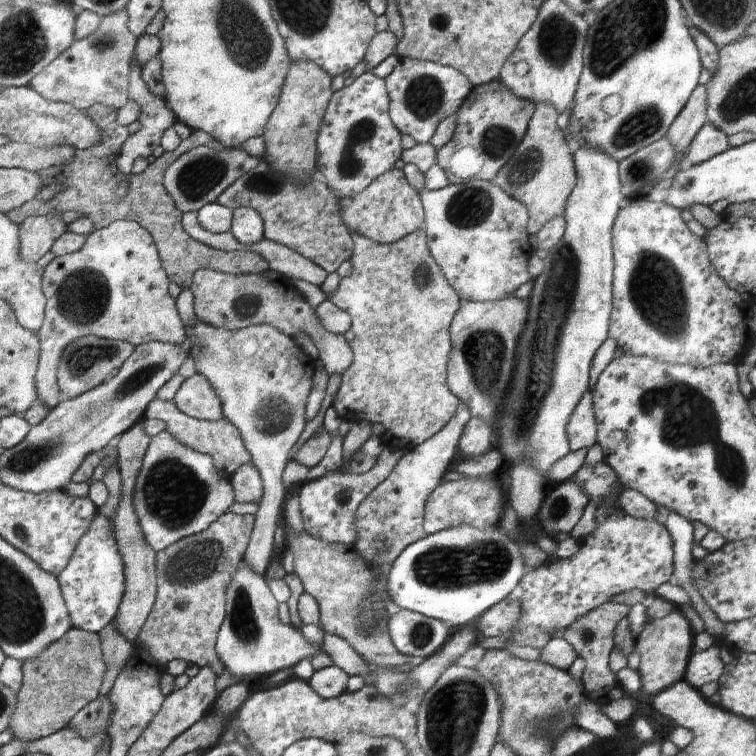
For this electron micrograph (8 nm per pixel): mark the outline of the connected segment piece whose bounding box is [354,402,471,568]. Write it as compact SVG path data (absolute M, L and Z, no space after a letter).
M460 402L454 418L443 430L418 447L407 449L395 470L375 488L366 502L360 504L356 516L358 539L354 548L371 566L388 568L408 546L425 537L422 530L424 502L430 498L442 474L452 464L458 440L462 438L464 427L470 419L468 406Z

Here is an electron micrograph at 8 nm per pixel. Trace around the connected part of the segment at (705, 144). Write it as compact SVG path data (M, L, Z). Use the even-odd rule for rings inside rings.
M706 122L692 140L691 146L688 147L687 155L681 163L681 170L686 170L694 164L703 163L713 156L722 154L730 146L730 137L727 133L716 128L714 124Z

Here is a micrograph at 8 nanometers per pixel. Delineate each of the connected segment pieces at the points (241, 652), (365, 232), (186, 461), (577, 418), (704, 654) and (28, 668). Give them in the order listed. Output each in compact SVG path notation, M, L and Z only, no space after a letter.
M243 560L239 565L239 571L236 572L235 578L232 579L231 586L227 588L227 600L226 600L226 607L227 607L227 616L223 620L223 626L220 627L218 642L216 643L216 652L219 654L220 660L223 662L223 668L226 668L232 676L240 676L243 678L244 681L252 682L253 679L257 678L258 676L268 674L272 676L272 674L276 674L276 672L282 672L282 670L286 670L286 668L294 668L300 660L309 659L312 660L314 658L314 654L318 654L318 652L325 652L324 651L324 644L318 644L318 646L312 646L312 644L308 644L304 638L302 638L302 632L300 629L293 627L290 623L282 624L280 622L279 614L278 614L278 605L279 602L274 598L270 587L268 586L267 580L264 576L260 576L260 574L256 574L250 566L246 566L243 564Z
M391 169L380 175L366 190L354 198L339 198L342 201L344 225L351 231L375 240L380 244L390 244L423 228L426 223L426 210L422 198L415 187L407 180L402 170Z
M164 430L151 437L132 500L147 543L158 554L180 539L202 532L215 523L234 502L234 492L228 482L218 478L211 456L196 452Z
M590 388L584 392L578 406L574 408L574 412L568 420L568 426L566 426L566 434L568 434L568 444L571 451L581 448L588 449L596 443L596 419L593 413Z
M710 646L704 651L696 651L692 653L691 662L688 663L686 682L699 690L707 682L718 680L725 670L720 656L720 647Z
M71 627L62 638L48 644L38 658L28 660L22 665L23 681L17 692L17 704L14 714L10 718L8 729L13 731L14 738L24 742L35 741L68 727L72 717L81 709L98 697L104 674L106 661L102 652L102 642L99 633L91 633L76 627Z

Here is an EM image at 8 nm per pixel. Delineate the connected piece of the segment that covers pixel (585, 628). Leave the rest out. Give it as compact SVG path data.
M614 601L607 602L595 608L594 611L588 612L587 615L580 616L579 620L576 620L570 627L564 628L563 631L566 642L574 648L576 656L585 662L582 676L585 691L588 692L589 698L600 707L610 701L608 693L612 688L618 686L618 677L610 670L608 657L615 648L614 630L618 626L618 622L629 615L629 607Z

